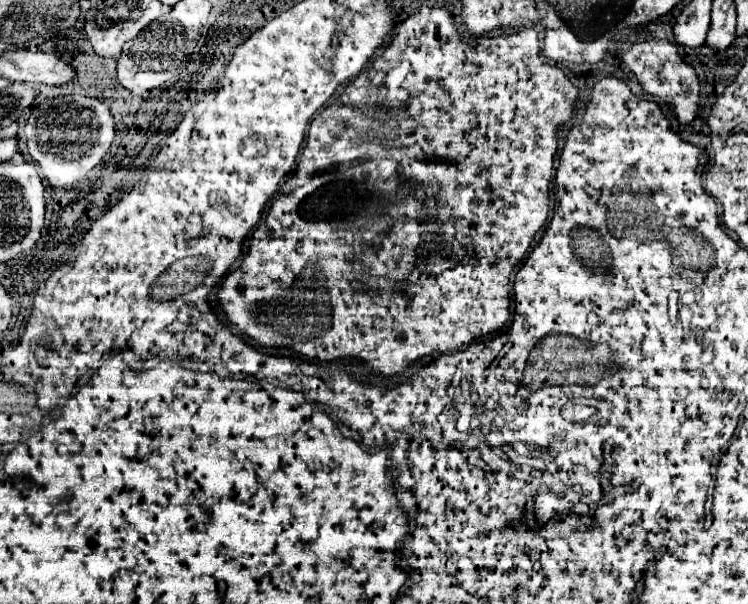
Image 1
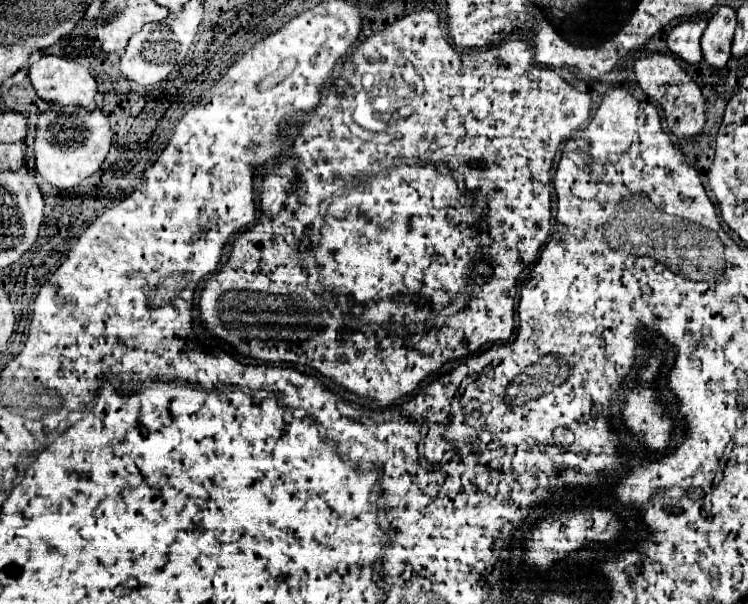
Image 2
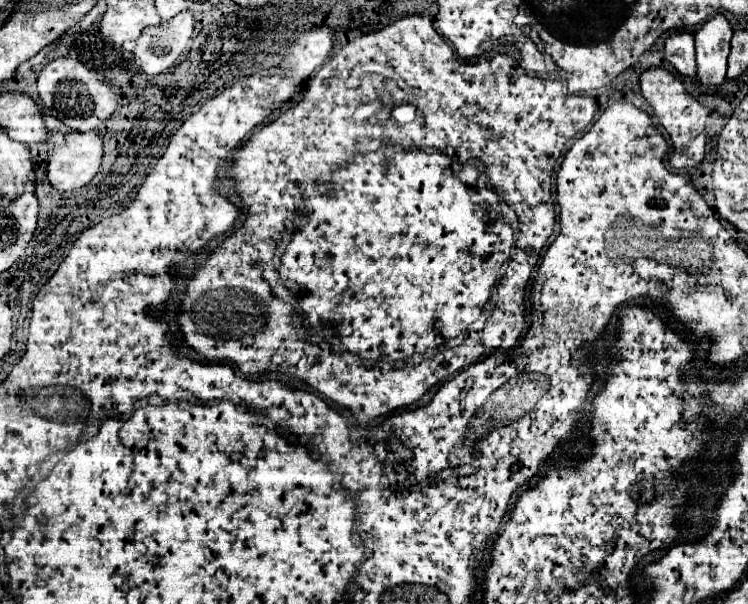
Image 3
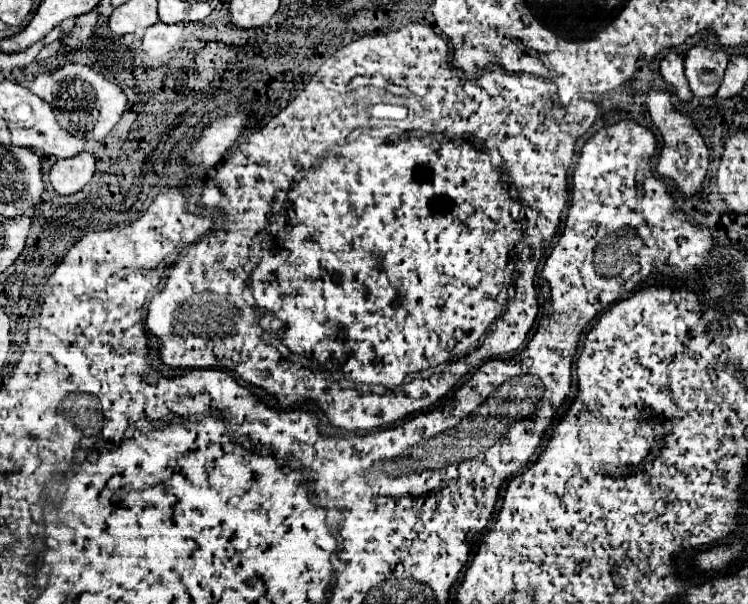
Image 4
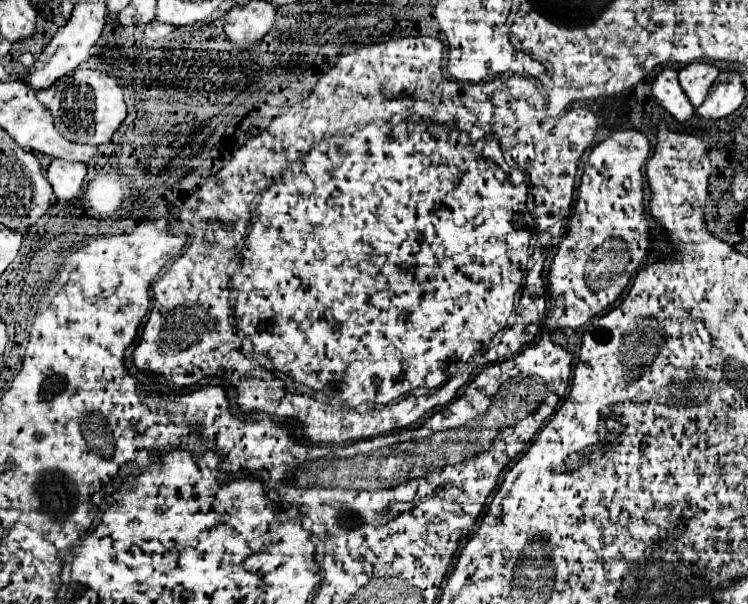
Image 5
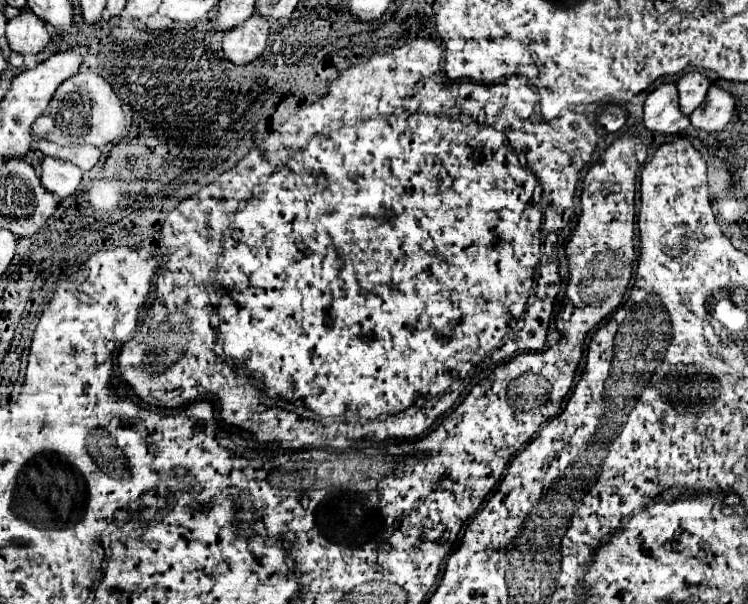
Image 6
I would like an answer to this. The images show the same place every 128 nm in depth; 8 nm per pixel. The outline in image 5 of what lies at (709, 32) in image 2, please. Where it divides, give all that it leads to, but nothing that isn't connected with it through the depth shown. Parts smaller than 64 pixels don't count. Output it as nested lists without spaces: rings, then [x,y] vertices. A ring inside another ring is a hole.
[[[706,62],[686,64],[686,66],[678,72],[680,86],[682,86],[684,94],[688,96],[690,104],[692,104],[694,108],[698,108],[698,106],[704,102],[710,86],[712,86],[712,82],[716,80],[718,74],[720,74],[718,68],[712,66],[712,64],[706,64]]]

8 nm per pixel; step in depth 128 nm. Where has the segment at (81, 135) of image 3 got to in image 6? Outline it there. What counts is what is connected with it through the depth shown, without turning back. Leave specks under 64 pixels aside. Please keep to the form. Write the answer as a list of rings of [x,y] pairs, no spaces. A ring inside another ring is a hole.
[[[44,156],[40,182],[48,192],[58,194],[60,198],[68,198],[76,192],[80,178],[82,178],[82,172],[74,164]]]

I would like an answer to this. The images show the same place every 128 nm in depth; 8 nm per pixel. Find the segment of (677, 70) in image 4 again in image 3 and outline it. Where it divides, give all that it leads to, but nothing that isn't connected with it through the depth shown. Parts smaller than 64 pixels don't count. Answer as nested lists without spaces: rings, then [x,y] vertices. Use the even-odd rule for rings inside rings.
[[[672,32],[664,48],[664,58],[686,78],[696,76],[696,50],[692,40],[692,32]]]

